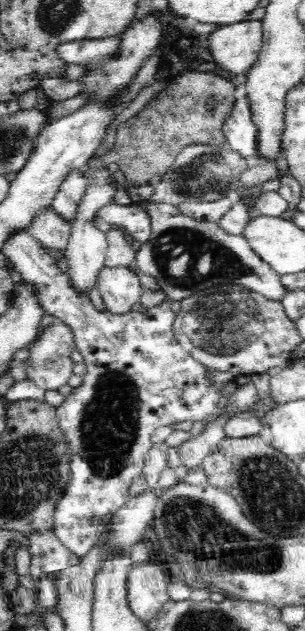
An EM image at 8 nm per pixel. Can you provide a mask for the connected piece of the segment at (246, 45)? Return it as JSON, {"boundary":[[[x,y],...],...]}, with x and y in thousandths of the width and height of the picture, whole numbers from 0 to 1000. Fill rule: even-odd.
{"boundary":[[[849,32],[734,40],[689,52],[682,81],[705,100],[744,114],[807,117],[862,71],[862,38]]]}

